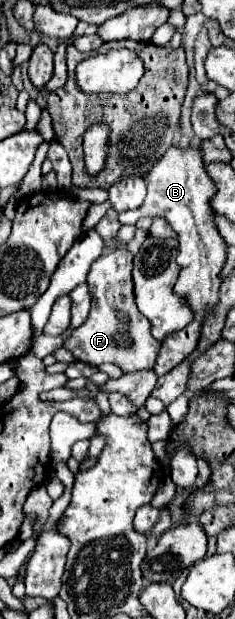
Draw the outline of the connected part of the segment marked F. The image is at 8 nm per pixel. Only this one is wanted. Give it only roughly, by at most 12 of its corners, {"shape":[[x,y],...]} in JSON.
{"shape":[[129,250],[87,276],[91,312],[63,344],[91,366],[153,368],[161,342],[135,304]]}

